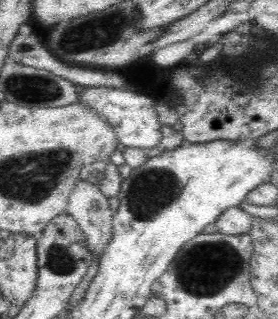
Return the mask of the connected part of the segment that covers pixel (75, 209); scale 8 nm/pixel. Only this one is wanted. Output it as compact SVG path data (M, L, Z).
M78 178L72 190L67 212L86 235L88 249L100 259L111 238L113 214L108 199L96 184Z

